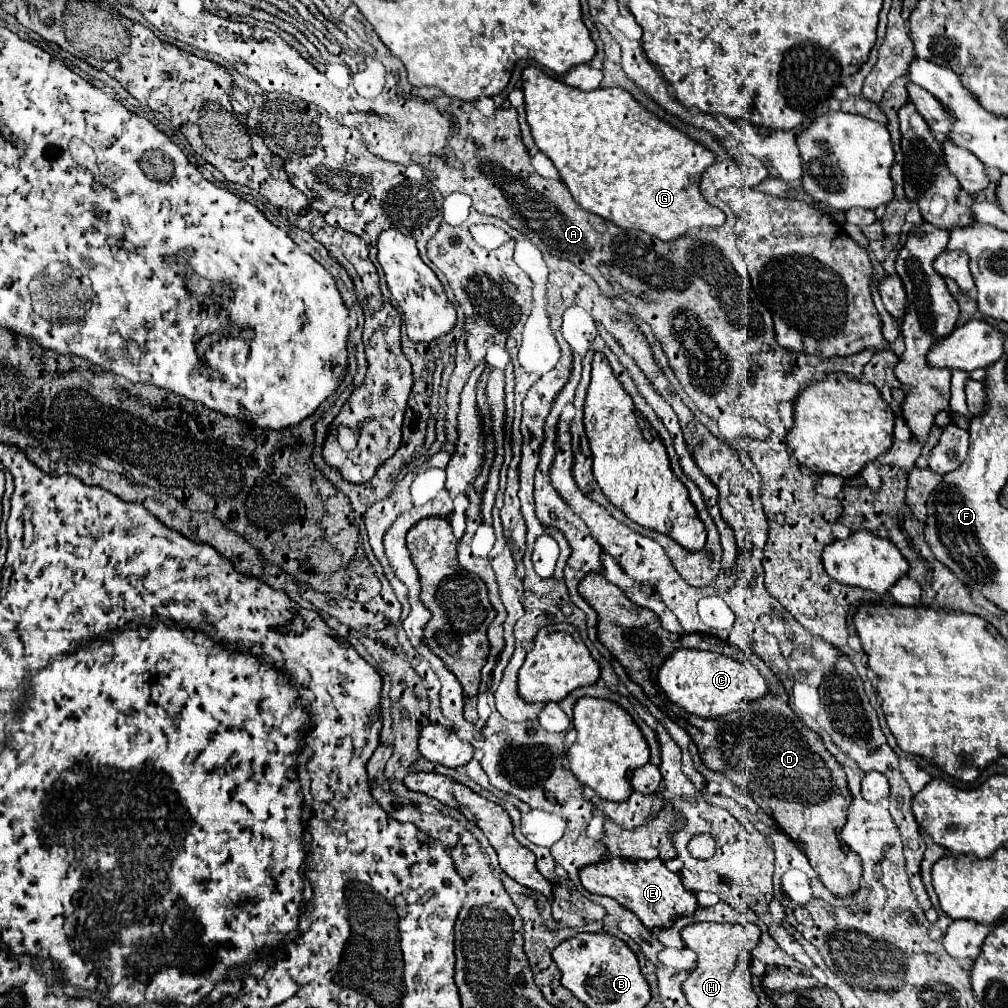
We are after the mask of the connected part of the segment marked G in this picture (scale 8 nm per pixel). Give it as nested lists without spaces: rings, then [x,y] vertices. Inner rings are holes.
[[[532,65],[522,71],[522,89],[524,89],[524,103],[526,103],[526,121],[528,121],[528,125],[530,125],[530,129],[532,129],[532,137],[534,137],[534,141],[536,141],[538,149],[552,159],[552,163],[556,165],[556,169],[558,169],[558,173],[560,173],[560,179],[562,179],[562,181],[566,183],[566,187],[570,189],[574,201],[576,201],[580,207],[584,207],[586,211],[596,213],[596,215],[602,215],[604,219],[610,219],[612,223],[616,223],[616,225],[622,227],[622,229],[642,229],[642,231],[650,233],[650,235],[654,235],[654,237],[658,237],[658,239],[662,239],[662,241],[678,239],[678,237],[686,235],[690,229],[720,227],[720,225],[726,221],[724,213],[722,213],[718,207],[706,203],[704,197],[702,197],[702,193],[700,193],[700,189],[698,189],[698,187],[700,187],[700,177],[702,177],[704,169],[714,163],[714,153],[712,153],[712,151],[706,151],[706,147],[702,147],[700,143],[694,143],[692,139],[686,139],[686,135],[682,135],[678,129],[674,129],[672,125],[660,121],[656,115],[652,115],[650,111],[646,111],[628,91],[622,91],[622,89],[618,89],[618,87],[614,87],[614,89],[580,91],[580,89],[568,87],[568,85],[566,85],[564,81],[560,81],[560,79],[548,77],[542,69],[532,67]]]

